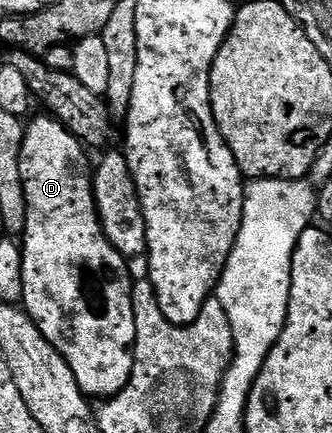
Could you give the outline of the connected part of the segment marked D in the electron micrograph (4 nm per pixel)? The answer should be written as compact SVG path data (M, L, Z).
M33 116L27 122L24 130L24 142L20 148L20 177L24 180L24 194L26 195L26 223L22 234L24 255L22 259L22 291L24 292L22 308L28 314L29 319L38 327L38 331L42 331L46 340L60 352L62 359L66 359L70 371L74 371L74 379L82 392L92 399L95 397L111 399L123 391L132 374L132 346L136 343L136 324L134 323L134 307L132 306L134 277L128 274L129 262L106 239L100 226L100 216L96 210L96 200L92 190L94 169L91 164L88 166L87 155L89 156L89 154L86 152L85 146L81 145L78 138L63 123L57 121L55 116L43 116Z

